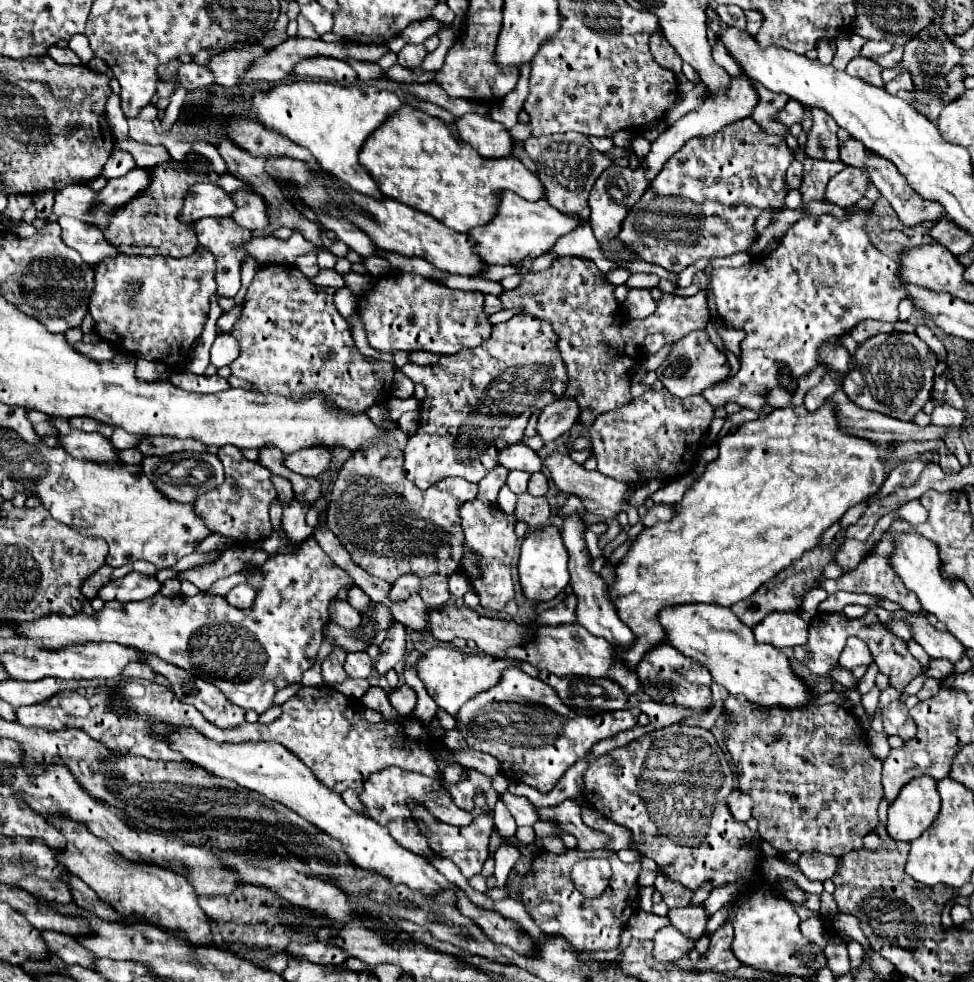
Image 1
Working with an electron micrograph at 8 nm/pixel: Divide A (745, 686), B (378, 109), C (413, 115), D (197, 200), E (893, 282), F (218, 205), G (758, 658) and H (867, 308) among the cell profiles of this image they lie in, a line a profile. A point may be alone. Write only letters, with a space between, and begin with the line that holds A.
A G
B
C
D F
E H

